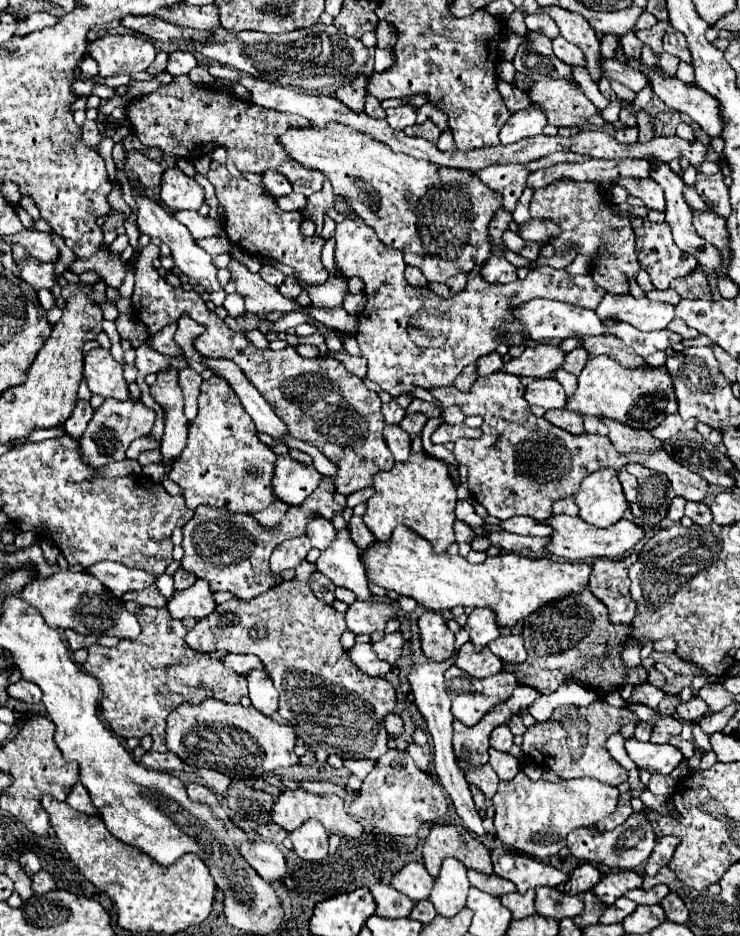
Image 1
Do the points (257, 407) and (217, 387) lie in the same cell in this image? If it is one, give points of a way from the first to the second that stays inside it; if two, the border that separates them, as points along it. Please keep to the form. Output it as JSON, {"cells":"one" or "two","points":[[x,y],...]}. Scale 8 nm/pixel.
{"cells":"two","points":[[214,375],[224,378],[236,392],[241,401],[241,406],[253,419],[256,431]]}

